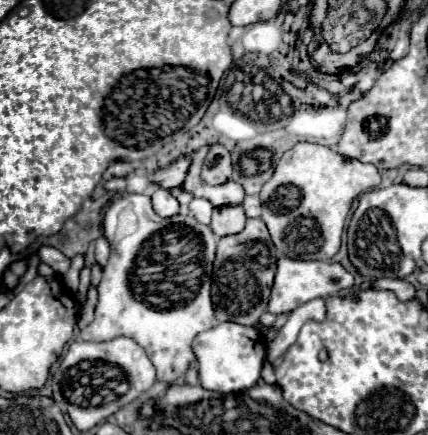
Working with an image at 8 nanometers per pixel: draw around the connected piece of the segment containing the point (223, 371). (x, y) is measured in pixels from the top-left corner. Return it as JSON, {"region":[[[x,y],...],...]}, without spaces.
{"region":[[[221,323],[195,337],[193,353],[199,363],[199,381],[205,389],[217,393],[243,391],[253,387],[261,377],[259,373],[265,361],[265,337],[253,327],[243,327],[237,323]]]}

